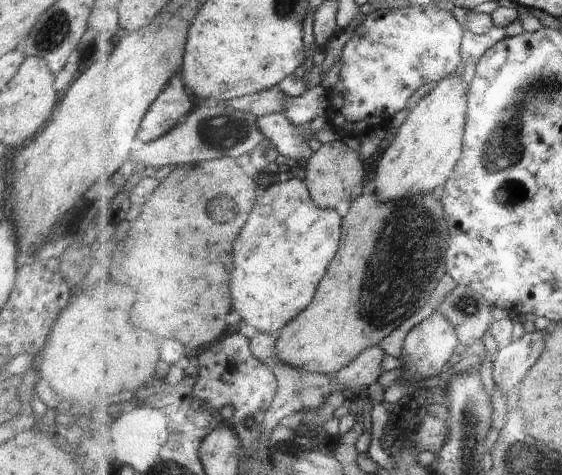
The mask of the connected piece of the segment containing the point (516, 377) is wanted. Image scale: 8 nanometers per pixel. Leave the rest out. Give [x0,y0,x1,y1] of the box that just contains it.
[494,332,546,393]

